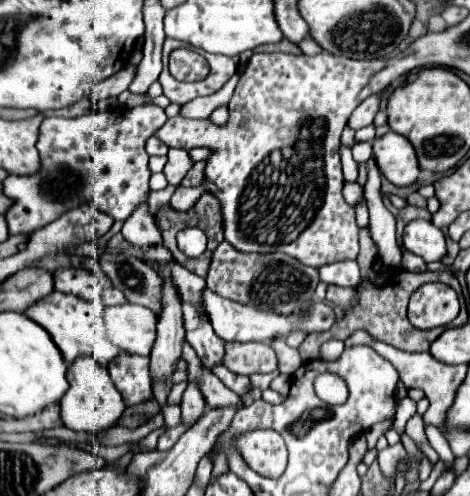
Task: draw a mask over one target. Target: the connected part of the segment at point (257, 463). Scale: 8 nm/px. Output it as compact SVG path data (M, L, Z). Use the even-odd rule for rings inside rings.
M254 429L236 435L232 447L242 455L246 465L262 477L278 479L286 469L286 445L280 433L272 429Z

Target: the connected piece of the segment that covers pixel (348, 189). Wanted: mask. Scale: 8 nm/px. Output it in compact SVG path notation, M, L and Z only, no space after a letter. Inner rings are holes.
M346 183L344 185L344 199L348 201L348 205L356 207L362 201L362 187L358 183Z

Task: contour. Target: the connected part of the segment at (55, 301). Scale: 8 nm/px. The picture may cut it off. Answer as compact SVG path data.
M52 291L48 293L44 299L36 301L36 305L30 305L24 311L26 317L30 317L32 321L36 321L40 327L44 327L52 341L56 343L56 347L62 351L62 357L66 363L72 363L76 357L80 355L90 355L94 357L100 365L108 367L108 363L122 353L122 349L116 349L104 333L104 321L102 321L102 309L94 307L90 301L84 301L76 295L68 295L68 293L60 293L60 291Z

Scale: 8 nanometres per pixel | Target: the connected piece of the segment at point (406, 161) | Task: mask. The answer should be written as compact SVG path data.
M392 131L376 137L372 143L372 157L380 173L398 187L412 185L418 179L420 167L416 161L416 153L406 137L400 137Z

